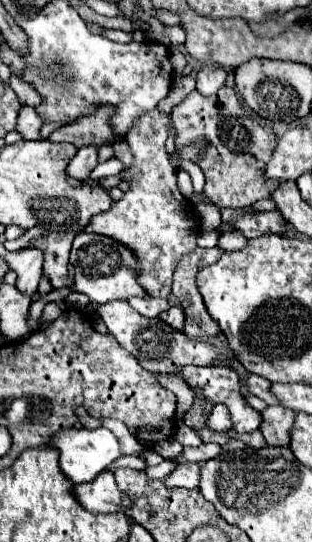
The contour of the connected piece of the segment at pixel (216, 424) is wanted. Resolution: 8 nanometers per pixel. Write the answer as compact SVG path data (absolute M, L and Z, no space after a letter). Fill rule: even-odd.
M215 405L207 425L209 429L215 429L215 431L227 431L231 428L229 411L225 405Z

